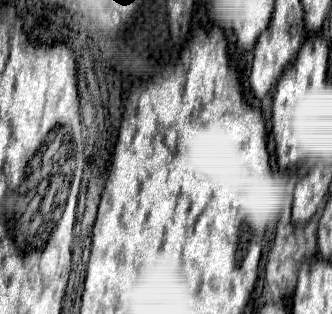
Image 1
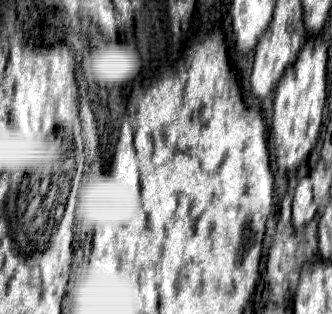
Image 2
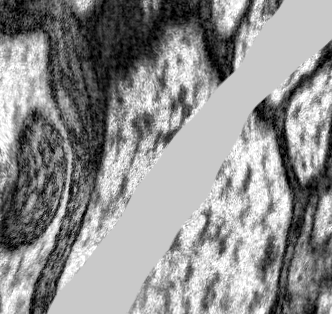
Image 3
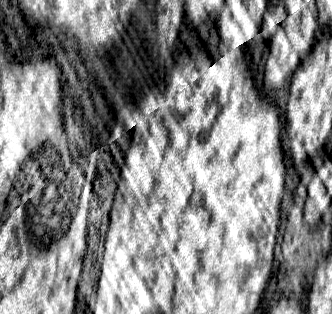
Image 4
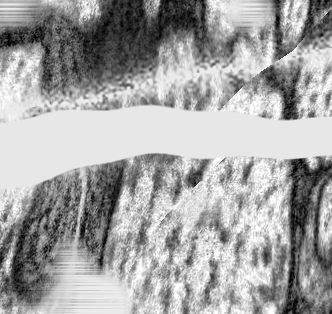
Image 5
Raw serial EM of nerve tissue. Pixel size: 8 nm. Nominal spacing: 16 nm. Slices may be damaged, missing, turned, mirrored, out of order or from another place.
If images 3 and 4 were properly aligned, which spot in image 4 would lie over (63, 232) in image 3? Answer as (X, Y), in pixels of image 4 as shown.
(90, 229)

